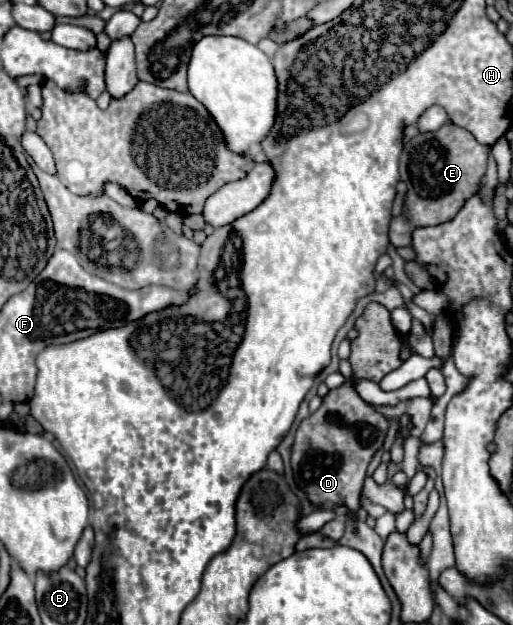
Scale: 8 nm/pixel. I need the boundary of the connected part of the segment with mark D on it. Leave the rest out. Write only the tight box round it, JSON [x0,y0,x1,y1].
[290,380,390,514]

